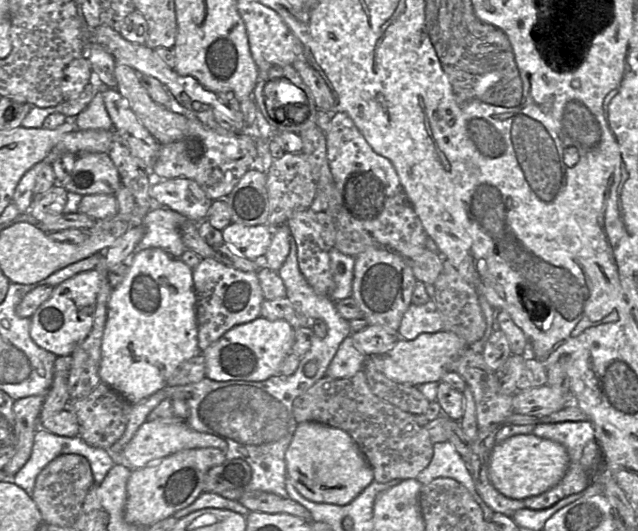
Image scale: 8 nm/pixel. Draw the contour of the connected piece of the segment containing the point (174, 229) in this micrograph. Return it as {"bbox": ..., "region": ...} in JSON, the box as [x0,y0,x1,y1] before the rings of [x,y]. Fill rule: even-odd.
{"bbox":[134,206,189,258],"region":[[[153,206],[145,215],[141,225],[145,234],[134,253],[149,248],[160,248],[174,258],[187,249],[182,241],[181,226],[189,221],[185,216],[166,207]]]}

